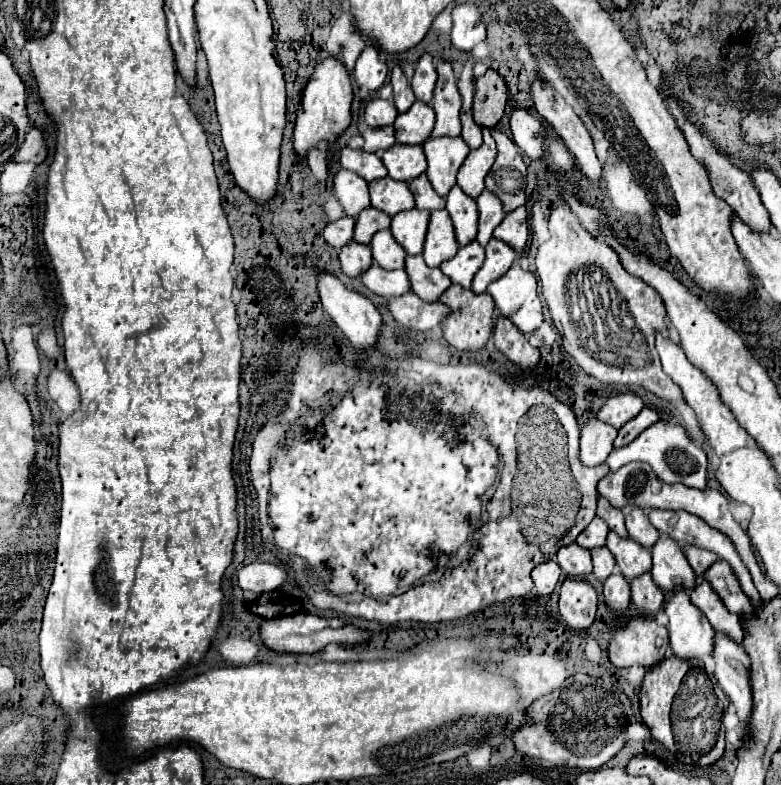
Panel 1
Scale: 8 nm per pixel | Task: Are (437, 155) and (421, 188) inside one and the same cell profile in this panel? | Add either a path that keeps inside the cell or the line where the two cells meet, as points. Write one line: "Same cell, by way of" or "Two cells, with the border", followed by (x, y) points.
Two cells, with the border (426, 173), (426, 176), (430, 179), (430, 182), (434, 187), (434, 190), (443, 199), (446, 199)

